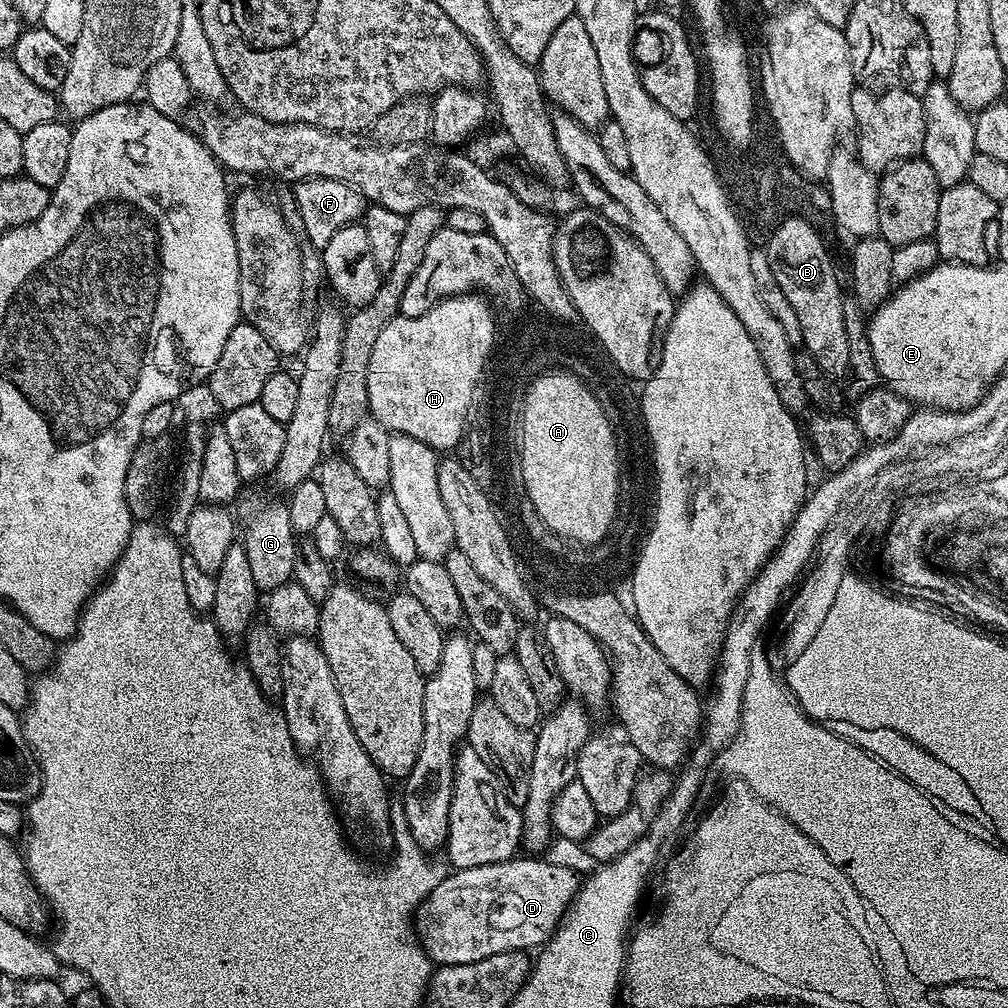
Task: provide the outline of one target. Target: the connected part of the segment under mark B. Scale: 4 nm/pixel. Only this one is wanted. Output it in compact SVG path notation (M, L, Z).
M790 216L782 221L766 242L766 251L770 258L770 270L774 270L774 278L778 278L778 286L782 286L786 298L790 298L790 306L794 306L794 314L798 314L798 322L802 325L803 351L814 354L814 359L826 374L840 378L847 373L850 362L850 346L846 342L846 322L844 321L845 293L840 293L840 280L836 277L836 268L832 265L832 256L824 245L821 233L812 224L806 223L798 216Z

